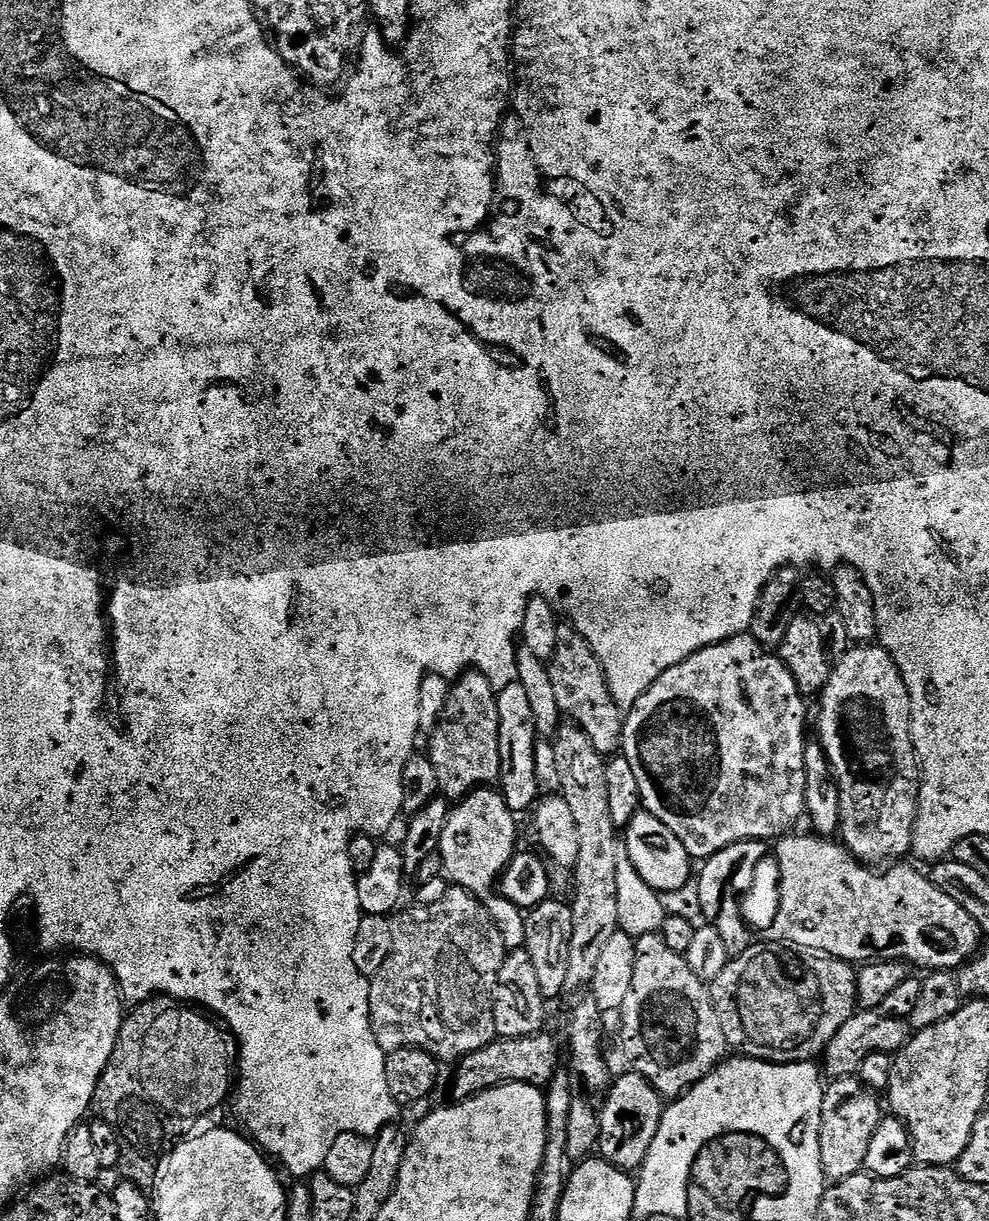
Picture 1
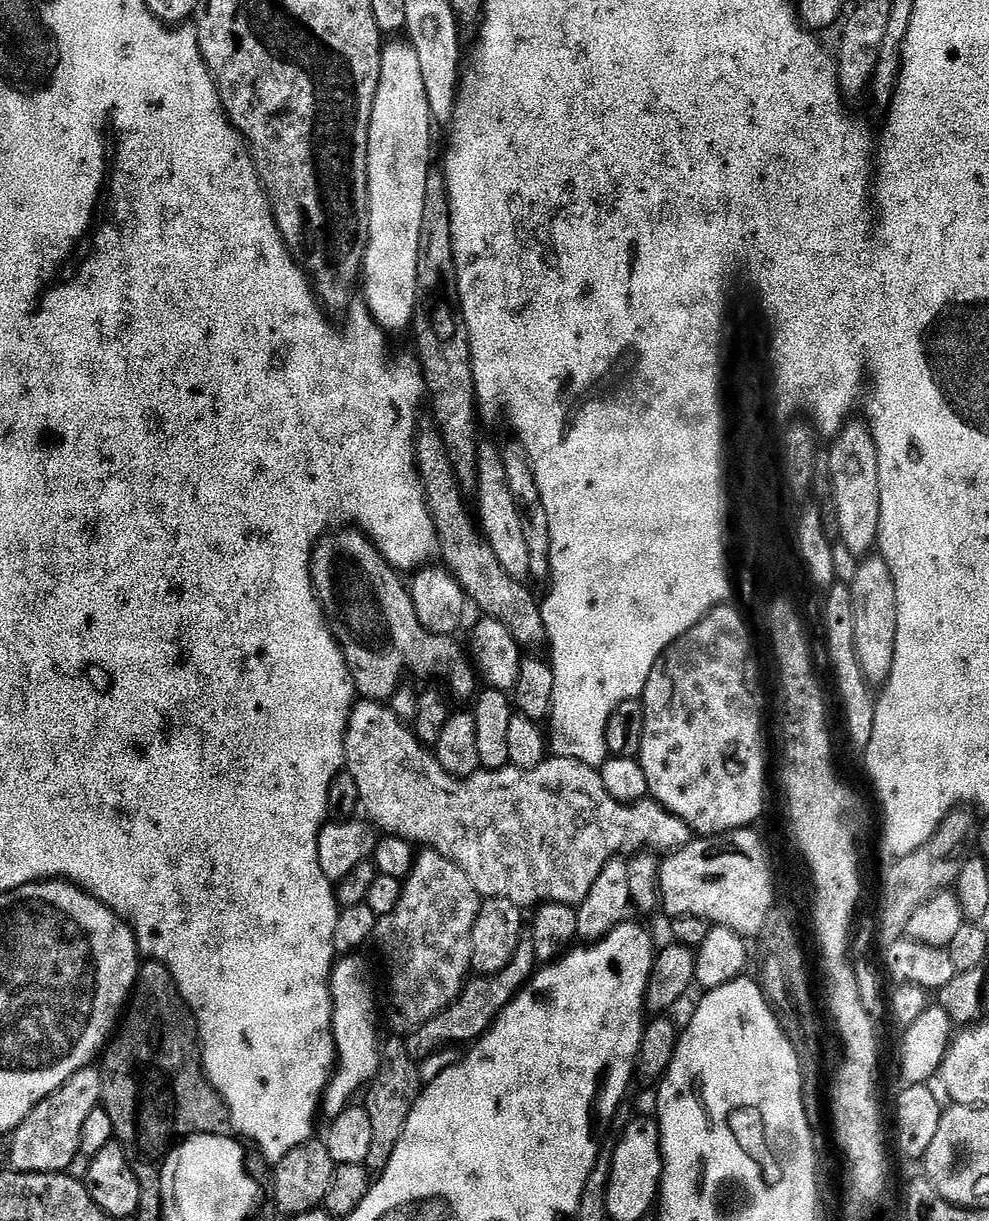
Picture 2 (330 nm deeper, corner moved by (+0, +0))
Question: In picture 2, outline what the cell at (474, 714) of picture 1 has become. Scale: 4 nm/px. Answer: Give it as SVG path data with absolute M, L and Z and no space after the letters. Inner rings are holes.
M359 530L329 531L320 537L312 551L312 587L316 590L324 619L328 621L328 629L332 631L332 637L348 664L348 675L352 678L355 691L364 698L388 698L384 696L390 695L399 686L404 671L409 668L420 676L436 676L440 672L442 677L452 680L458 699L471 701L478 676L466 655L465 645L463 648L455 644L457 641L450 636L438 636L434 640L416 611L409 585L400 580L403 580L401 573L384 561L384 555L376 549L376 545Z

